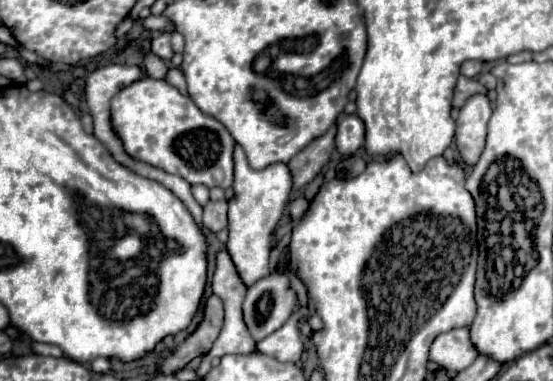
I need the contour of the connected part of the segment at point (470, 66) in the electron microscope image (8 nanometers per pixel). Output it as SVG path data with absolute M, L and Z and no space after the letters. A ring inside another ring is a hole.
M464 61L460 67L460 73L466 77L478 77L482 73L482 69L484 69L482 61Z

